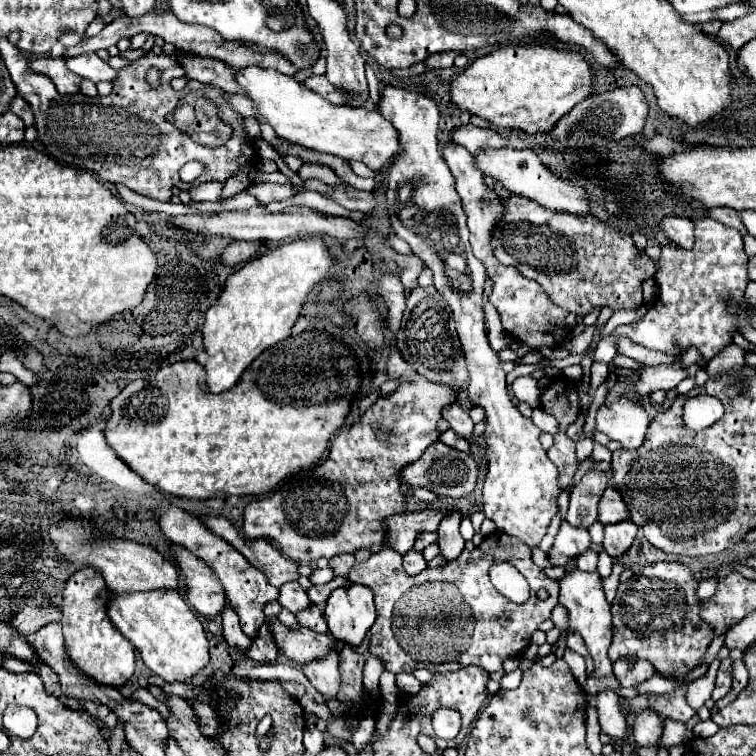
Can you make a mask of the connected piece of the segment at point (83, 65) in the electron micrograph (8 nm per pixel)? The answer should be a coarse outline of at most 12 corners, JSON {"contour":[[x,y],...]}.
{"contour":[[97,53],[67,59],[67,67],[95,83],[117,79]]}

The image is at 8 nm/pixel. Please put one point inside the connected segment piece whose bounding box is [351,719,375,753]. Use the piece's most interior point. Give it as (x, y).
(361, 737)

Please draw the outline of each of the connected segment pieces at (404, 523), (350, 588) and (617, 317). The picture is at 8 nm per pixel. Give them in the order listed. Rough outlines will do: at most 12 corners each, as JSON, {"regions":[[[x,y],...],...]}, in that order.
{"regions":[[[445,511],[401,513],[385,519],[385,543],[413,549],[417,533],[437,531]],[[339,587],[323,613],[337,641],[357,647],[377,615],[373,591]],[[615,311],[601,337],[611,335],[615,327],[639,321],[637,311]]]}

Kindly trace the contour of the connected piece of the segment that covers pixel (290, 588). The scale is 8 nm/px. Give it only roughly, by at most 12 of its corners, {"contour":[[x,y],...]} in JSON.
{"contour":[[297,581],[279,587],[285,609],[297,613],[311,605],[305,589]]}

